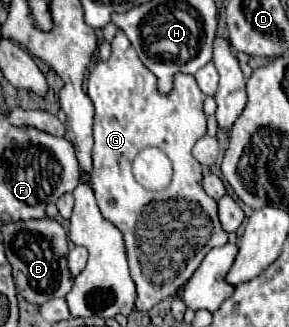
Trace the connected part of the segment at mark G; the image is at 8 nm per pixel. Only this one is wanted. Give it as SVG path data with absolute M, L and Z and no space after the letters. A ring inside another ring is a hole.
M120 29L116 31L116 37L112 41L110 59L108 61L102 61L100 57L96 59L96 67L92 69L86 85L88 85L88 95L96 107L94 149L92 149L94 169L88 177L88 183L96 193L96 201L104 219L116 223L116 227L120 227L120 231L124 233L130 273L138 289L136 309L148 311L164 297L174 295L188 281L192 271L196 271L196 267L212 247L220 247L228 243L228 233L222 229L218 221L218 205L202 189L200 183L202 165L192 157L192 147L196 139L200 139L200 135L206 135L206 115L202 109L206 95L198 89L194 75L186 75L186 73L174 75L174 87L168 95L160 93L156 75L144 67L132 43ZM144 151L150 153L161 151L170 159L174 167L174 175L164 191L148 191L134 179L132 161L138 153Z

